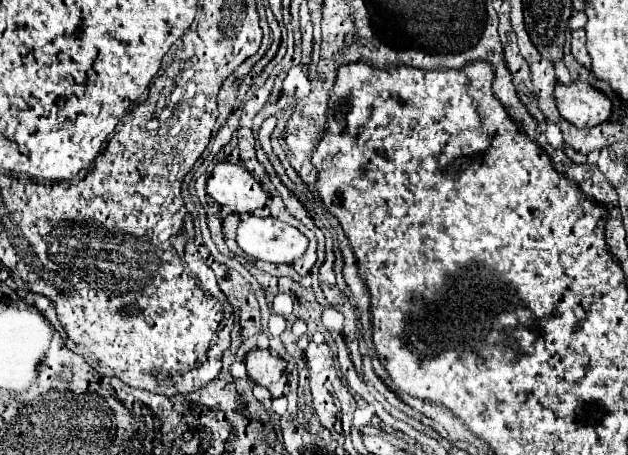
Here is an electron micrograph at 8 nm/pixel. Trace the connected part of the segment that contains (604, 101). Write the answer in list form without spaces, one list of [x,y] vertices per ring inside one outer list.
[[[576,81],[570,85],[556,85],[554,91],[560,115],[578,129],[596,127],[612,117],[612,101],[590,83]]]

